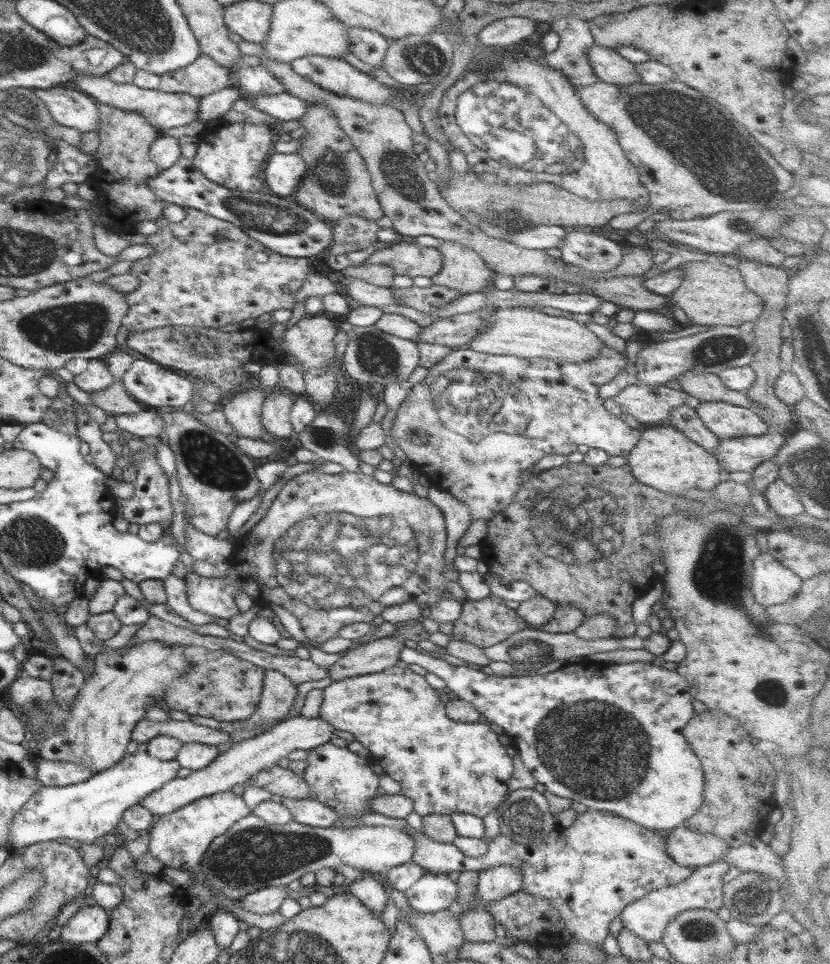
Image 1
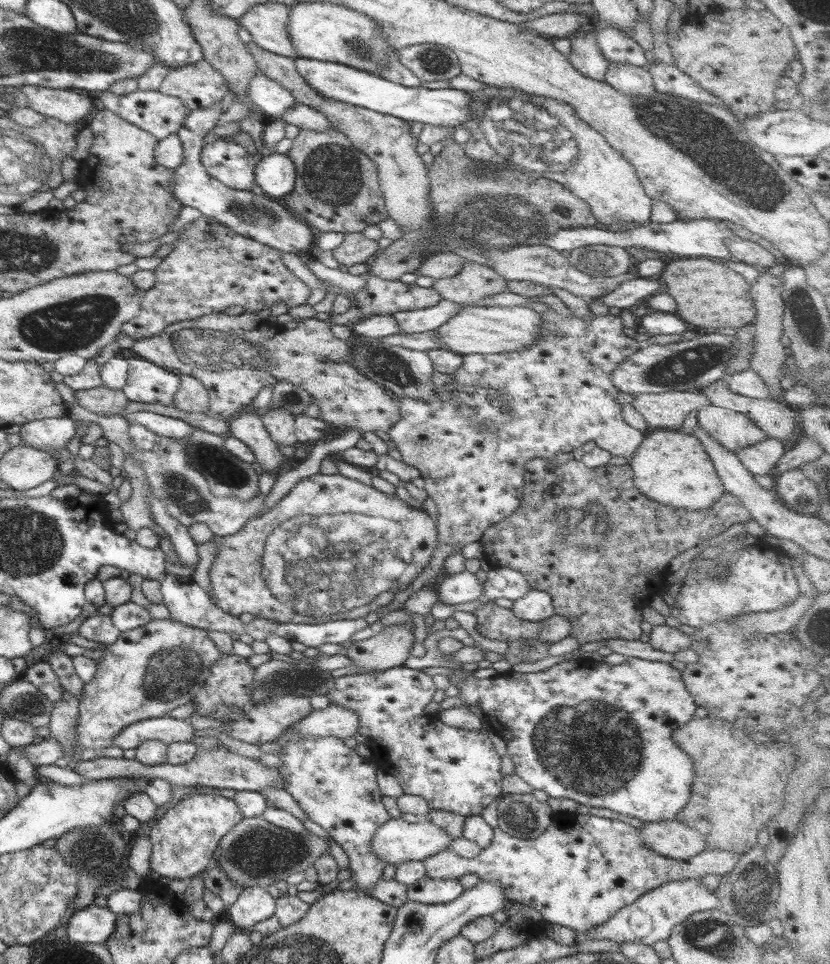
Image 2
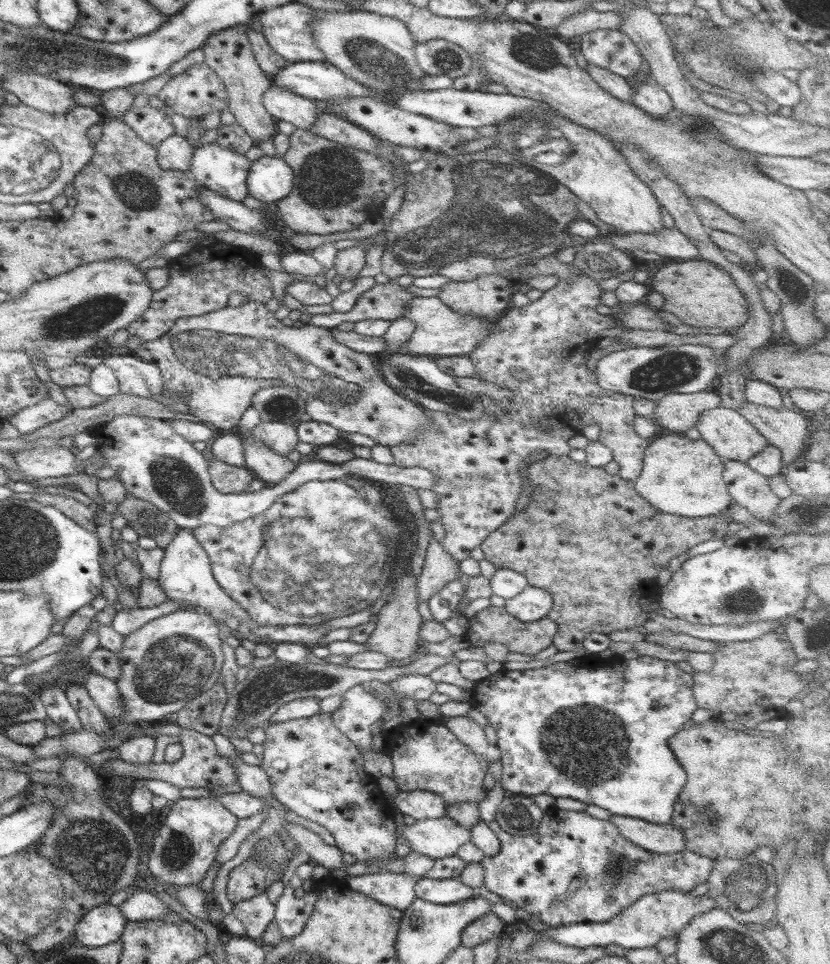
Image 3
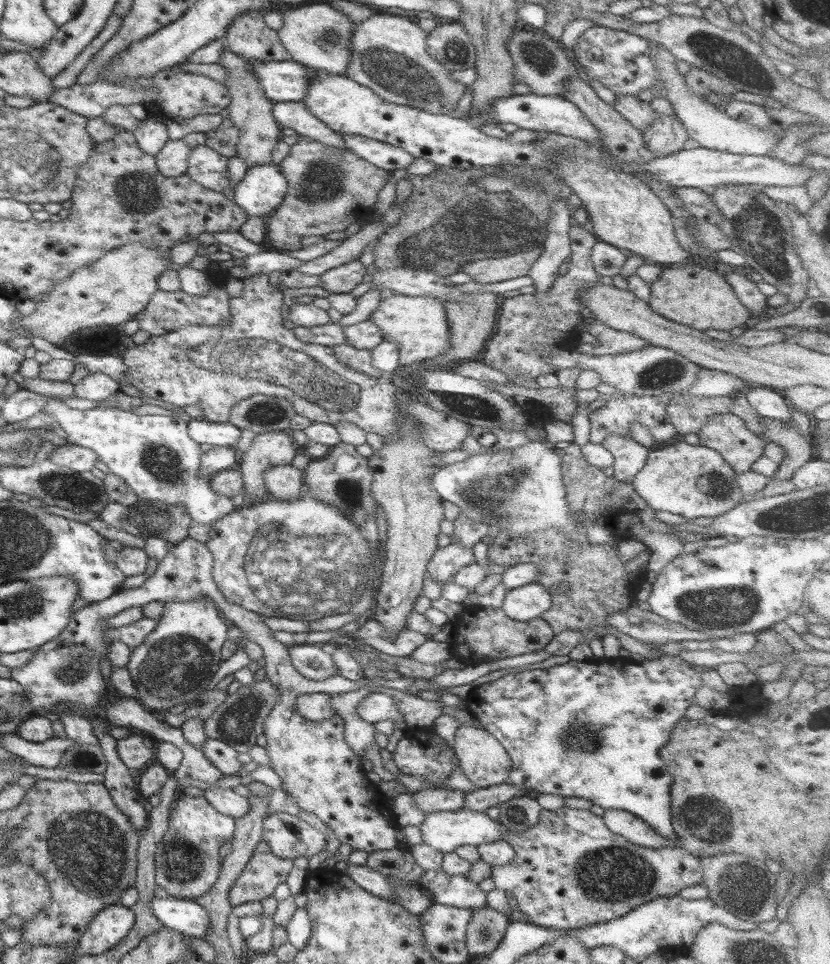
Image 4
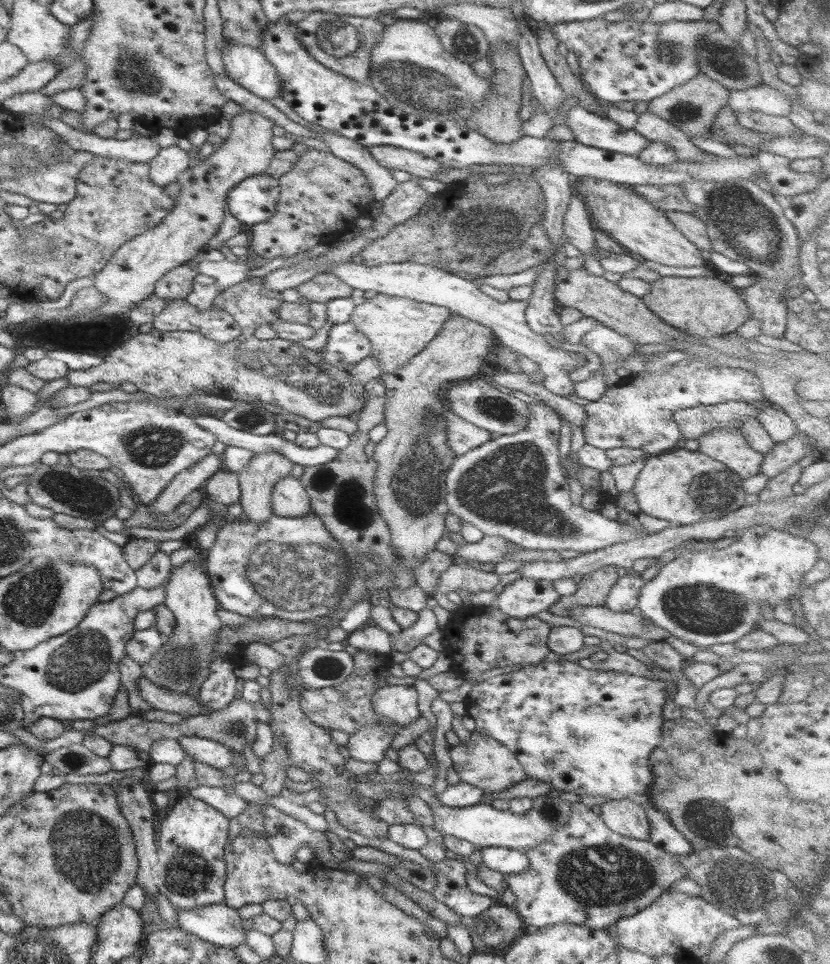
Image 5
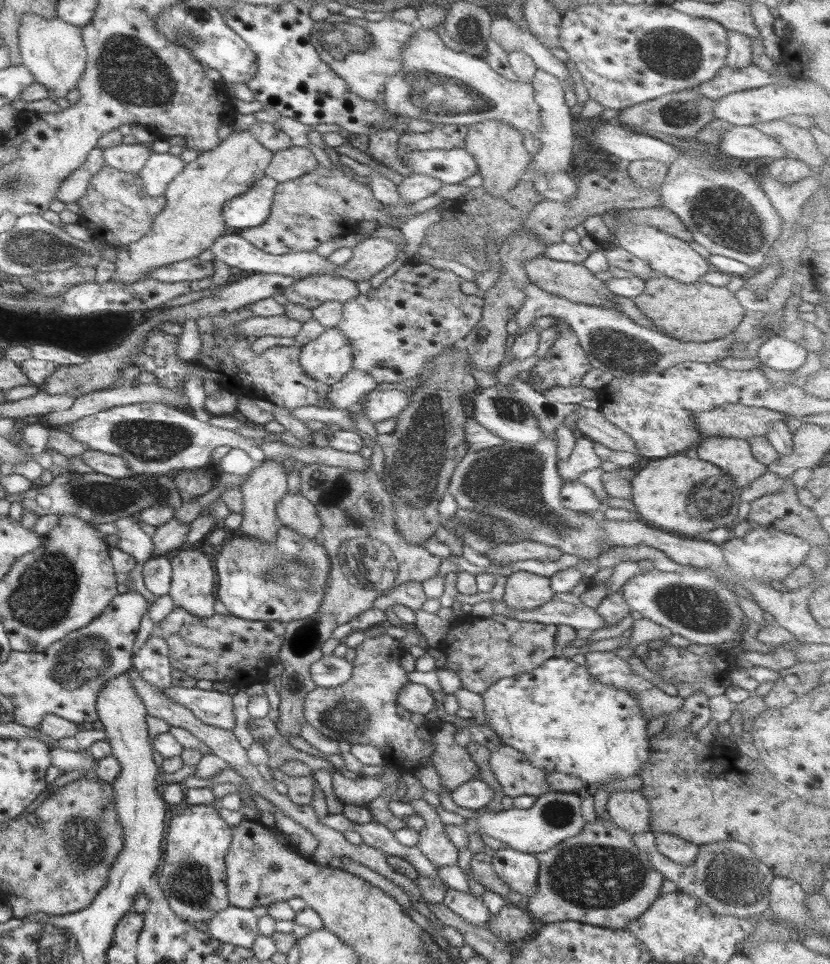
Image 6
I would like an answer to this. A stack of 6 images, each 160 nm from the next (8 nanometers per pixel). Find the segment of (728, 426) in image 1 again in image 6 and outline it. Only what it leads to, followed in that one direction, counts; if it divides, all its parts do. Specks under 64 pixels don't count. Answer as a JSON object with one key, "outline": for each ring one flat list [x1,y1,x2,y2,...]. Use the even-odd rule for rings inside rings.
{"outline":[[701,438,695,449,699,460,724,470,740,489,767,471,751,455,749,444,738,438]]}

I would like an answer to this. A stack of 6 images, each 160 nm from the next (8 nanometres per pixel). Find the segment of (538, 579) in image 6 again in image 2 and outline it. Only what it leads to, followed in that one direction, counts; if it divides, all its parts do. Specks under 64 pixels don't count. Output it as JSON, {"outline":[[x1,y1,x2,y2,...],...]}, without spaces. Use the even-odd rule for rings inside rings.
{"outline":[[532,589,519,600,513,601,510,611,517,618,527,622,540,622,554,614,550,596]]}

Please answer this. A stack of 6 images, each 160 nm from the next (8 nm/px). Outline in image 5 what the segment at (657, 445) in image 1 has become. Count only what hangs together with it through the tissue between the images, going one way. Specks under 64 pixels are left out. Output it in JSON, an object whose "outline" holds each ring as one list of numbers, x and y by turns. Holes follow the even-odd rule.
{"outline":[[685,449,646,456,631,493,640,508,639,512,675,525,713,520,733,512,745,504,743,498,746,494,738,474,705,454]]}

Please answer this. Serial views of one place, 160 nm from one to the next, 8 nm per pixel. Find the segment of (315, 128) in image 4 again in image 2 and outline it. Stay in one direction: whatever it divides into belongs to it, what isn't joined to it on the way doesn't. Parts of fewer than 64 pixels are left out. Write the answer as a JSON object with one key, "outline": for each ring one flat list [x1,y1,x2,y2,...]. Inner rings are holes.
{"outline":[[257,73,248,82,246,94,260,116,280,118,283,112,287,112,295,104,288,90,261,73]]}

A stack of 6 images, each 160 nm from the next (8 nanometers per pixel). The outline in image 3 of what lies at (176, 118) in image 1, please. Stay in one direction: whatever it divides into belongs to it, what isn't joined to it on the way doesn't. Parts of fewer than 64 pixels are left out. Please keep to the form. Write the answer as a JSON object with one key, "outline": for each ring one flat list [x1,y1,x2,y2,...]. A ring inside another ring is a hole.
{"outline":[[132,105,121,119,143,142,155,148,175,131,169,116,149,105,141,108]]}

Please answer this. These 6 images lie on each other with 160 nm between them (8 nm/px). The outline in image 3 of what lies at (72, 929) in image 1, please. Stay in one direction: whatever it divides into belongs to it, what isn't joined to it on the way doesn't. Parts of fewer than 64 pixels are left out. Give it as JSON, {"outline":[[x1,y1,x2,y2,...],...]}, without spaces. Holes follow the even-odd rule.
{"outline":[[107,902,88,910,75,924,72,935,75,941,89,948,105,946,110,942,116,944,126,922,118,907]]}

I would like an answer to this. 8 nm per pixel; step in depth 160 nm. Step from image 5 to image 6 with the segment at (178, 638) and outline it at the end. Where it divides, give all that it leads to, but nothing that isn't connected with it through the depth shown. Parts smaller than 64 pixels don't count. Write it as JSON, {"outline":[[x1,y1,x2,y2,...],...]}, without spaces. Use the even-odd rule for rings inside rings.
{"outline":[[185,549,174,553,170,560,170,586,167,596,171,598,172,606,186,610,187,613,197,618,209,618,214,614,213,602,215,602,215,574,212,566,212,557,203,554,196,549]]}

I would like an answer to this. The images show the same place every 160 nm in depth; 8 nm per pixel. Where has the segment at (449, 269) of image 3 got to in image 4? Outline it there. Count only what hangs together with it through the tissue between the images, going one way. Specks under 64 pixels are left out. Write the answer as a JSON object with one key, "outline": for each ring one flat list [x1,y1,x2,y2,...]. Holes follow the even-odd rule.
{"outline":[[539,246,501,258,474,260,461,267,460,271,470,276,470,280,477,284,503,282,514,276,526,274,541,251,542,247]]}

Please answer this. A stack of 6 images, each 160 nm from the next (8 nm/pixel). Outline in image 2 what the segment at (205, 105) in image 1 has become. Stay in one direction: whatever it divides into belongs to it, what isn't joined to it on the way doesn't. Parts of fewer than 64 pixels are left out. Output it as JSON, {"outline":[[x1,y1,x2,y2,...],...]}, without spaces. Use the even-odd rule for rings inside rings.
{"outline":[[221,104,209,108,191,110,177,129,176,135,182,146,182,161,172,171,169,190,173,198,182,206,191,206,201,215,212,218,229,230,250,238,259,244,279,252,303,252,313,250,316,234,305,222,298,219,291,211,271,202,272,198,255,195,251,191,227,188,224,184,210,177,201,164,199,155,202,149,201,139,209,132,221,114]]}

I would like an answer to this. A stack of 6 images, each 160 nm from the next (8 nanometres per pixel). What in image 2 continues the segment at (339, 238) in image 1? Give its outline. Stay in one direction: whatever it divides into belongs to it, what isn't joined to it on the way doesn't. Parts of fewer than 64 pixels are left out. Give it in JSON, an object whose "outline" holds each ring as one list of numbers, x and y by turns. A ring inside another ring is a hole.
{"outline":[[362,231,344,232,341,243,331,250,338,264,346,267,360,262,368,263,378,251,377,241,368,239]]}

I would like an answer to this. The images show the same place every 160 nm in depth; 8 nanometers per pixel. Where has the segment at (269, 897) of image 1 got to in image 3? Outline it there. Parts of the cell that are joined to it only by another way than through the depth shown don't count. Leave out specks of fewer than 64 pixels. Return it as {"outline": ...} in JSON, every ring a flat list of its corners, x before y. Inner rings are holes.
{"outline":[[265,893,240,900,232,906,231,914,243,925,245,937,260,942,263,930,274,918,274,904]]}

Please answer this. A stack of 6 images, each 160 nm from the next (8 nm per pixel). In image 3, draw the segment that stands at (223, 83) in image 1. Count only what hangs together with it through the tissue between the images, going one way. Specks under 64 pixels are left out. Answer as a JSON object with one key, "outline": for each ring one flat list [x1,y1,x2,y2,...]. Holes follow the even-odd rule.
{"outline":[[195,62,185,71,171,77,157,94,158,100,167,108,185,118,197,118,209,112,222,112,228,109,228,98,220,78,205,64]]}

